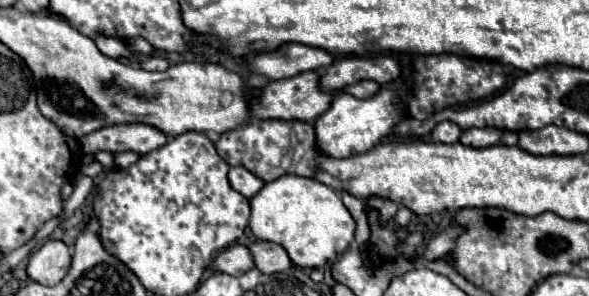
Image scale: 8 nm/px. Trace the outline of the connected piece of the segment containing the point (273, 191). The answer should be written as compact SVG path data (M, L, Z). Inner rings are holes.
M283 175L251 197L249 227L257 239L281 245L293 265L317 269L333 263L355 239L355 219L331 187L295 175Z

